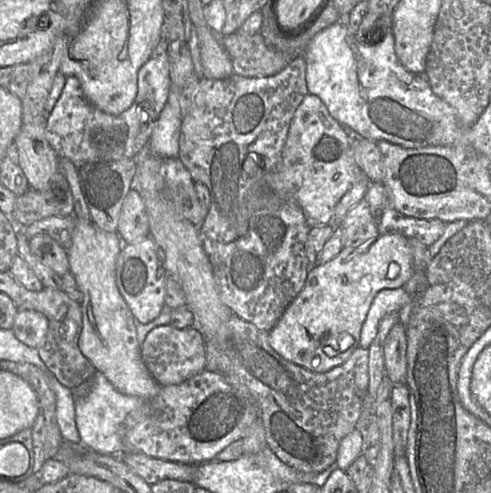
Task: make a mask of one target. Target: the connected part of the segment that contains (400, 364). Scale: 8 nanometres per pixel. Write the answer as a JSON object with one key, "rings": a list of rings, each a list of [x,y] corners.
{"rings":[[[396,323],[382,344],[385,374],[394,384],[406,384],[407,339],[405,326]]]}

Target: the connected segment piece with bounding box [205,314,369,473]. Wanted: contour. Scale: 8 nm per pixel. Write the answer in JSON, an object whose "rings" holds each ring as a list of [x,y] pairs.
{"rings":[[[232,314],[228,320],[223,322],[216,331],[212,339],[206,339],[205,343],[206,352],[206,366],[205,369],[215,373],[235,373],[242,383],[246,386],[251,397],[255,400],[265,430],[265,440],[270,449],[277,455],[277,457],[286,465],[299,470],[304,473],[320,473],[327,469],[330,465],[336,462],[338,448],[341,440],[355,429],[355,426],[361,416],[364,399],[368,392],[368,349],[360,347],[360,345],[353,351],[351,356],[340,366],[323,372],[316,373],[299,365],[294,364],[282,356],[280,356],[269,344],[269,331],[258,329],[255,325],[241,319],[236,314]]]}

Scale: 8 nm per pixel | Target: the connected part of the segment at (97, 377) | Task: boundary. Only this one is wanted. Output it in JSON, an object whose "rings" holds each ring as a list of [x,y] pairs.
{"rings":[[[99,371],[92,375],[92,388],[85,397],[75,398],[75,421],[84,447],[101,454],[119,455],[123,453],[123,422],[126,416],[142,406],[147,399],[119,392]]]}

